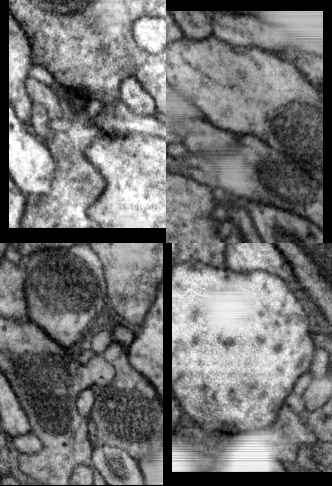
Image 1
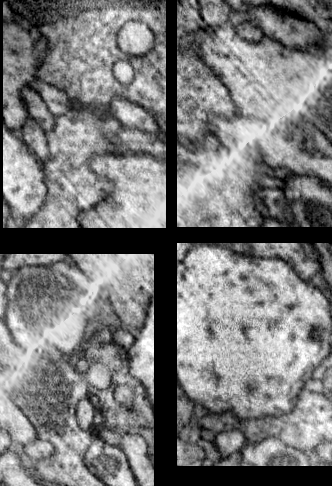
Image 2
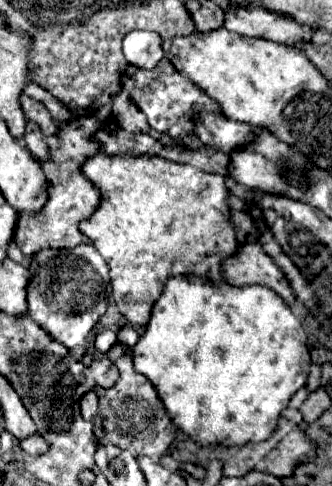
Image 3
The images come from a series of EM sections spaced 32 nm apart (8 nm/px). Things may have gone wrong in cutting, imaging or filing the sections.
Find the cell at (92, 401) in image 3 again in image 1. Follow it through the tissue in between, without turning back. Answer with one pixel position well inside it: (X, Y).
(86, 401)

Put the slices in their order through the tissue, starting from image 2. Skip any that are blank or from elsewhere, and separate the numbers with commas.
2, 3, 1

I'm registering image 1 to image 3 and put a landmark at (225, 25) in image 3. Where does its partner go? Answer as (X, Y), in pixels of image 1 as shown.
(215, 35)

